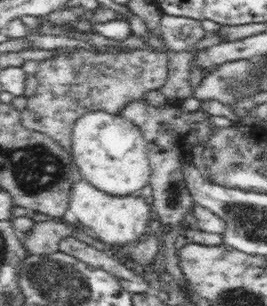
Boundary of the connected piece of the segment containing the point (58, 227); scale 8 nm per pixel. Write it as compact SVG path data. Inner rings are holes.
M57 219L55 221L34 222L30 232L24 232L20 237L25 242L25 248L32 255L50 255L58 251L62 240L72 236L78 226L69 225Z

